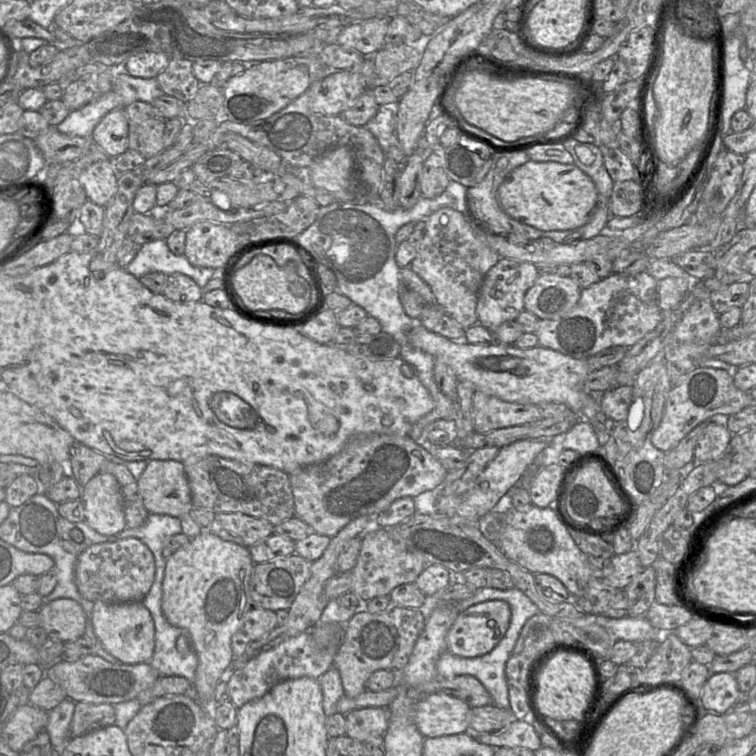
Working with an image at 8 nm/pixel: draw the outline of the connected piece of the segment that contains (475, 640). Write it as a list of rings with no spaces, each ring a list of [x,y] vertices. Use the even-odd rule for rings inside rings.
[[[488,600],[460,611],[450,627],[446,644],[447,651],[461,657],[477,657],[490,652],[504,637],[511,620],[509,604],[503,600]]]

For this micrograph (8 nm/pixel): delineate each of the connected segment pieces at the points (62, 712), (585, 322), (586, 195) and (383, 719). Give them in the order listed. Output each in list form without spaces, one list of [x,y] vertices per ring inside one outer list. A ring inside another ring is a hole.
[[[66,698],[48,712],[49,718],[45,730],[50,736],[52,747],[61,753],[70,739],[75,738],[71,737],[70,730],[75,703]]]
[[[646,272],[636,275],[612,273],[582,289],[576,306],[563,317],[540,319],[535,332],[538,346],[578,359],[587,359],[611,347],[630,348],[653,331],[662,319],[657,285],[658,281]]]
[[[528,161],[513,170],[497,190],[501,209],[511,218],[542,231],[564,231],[585,225],[597,201],[591,178],[575,164]]]
[[[386,707],[355,709],[345,717],[346,735],[363,743],[371,737],[383,736],[389,724],[389,710]]]

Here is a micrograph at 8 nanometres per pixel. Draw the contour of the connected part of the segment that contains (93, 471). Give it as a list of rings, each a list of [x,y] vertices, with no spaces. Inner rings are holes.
[[[75,443],[70,458],[71,474],[81,488],[102,469],[107,457],[81,443]]]

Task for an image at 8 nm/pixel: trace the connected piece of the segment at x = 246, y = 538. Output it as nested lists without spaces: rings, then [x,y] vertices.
[[[239,512],[217,513],[212,523],[204,530],[225,541],[249,548],[274,534],[274,525]]]

